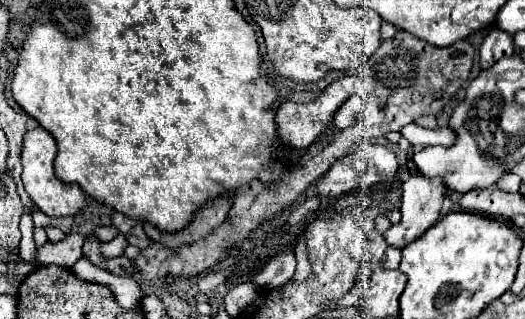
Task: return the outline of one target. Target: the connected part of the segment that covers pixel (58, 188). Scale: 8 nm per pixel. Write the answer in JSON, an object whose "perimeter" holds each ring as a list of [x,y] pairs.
{"perimeter":[[[43,127],[27,131],[21,147],[21,165],[23,165],[21,179],[23,179],[25,191],[29,193],[31,201],[49,217],[75,215],[85,205],[85,193],[79,185],[63,183],[61,179],[57,179],[53,161],[55,161],[55,139],[51,137],[51,133],[47,133]]]}

